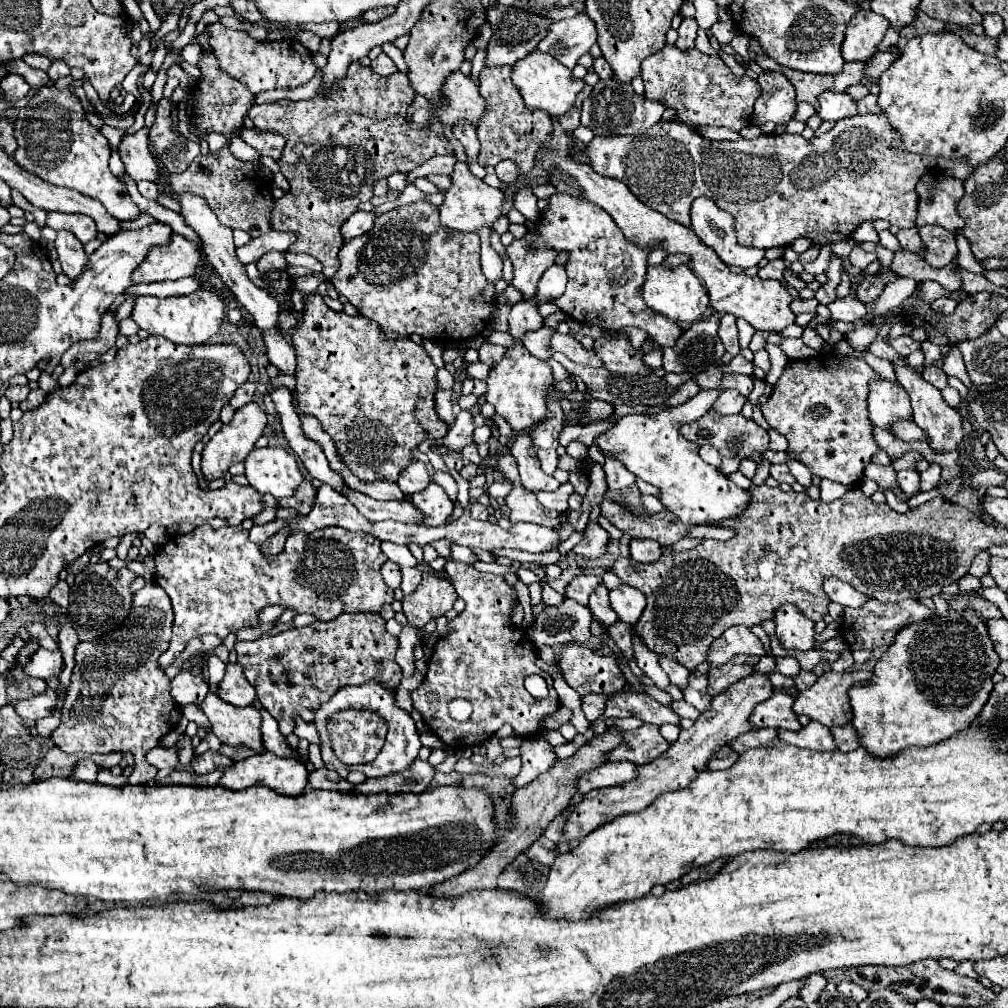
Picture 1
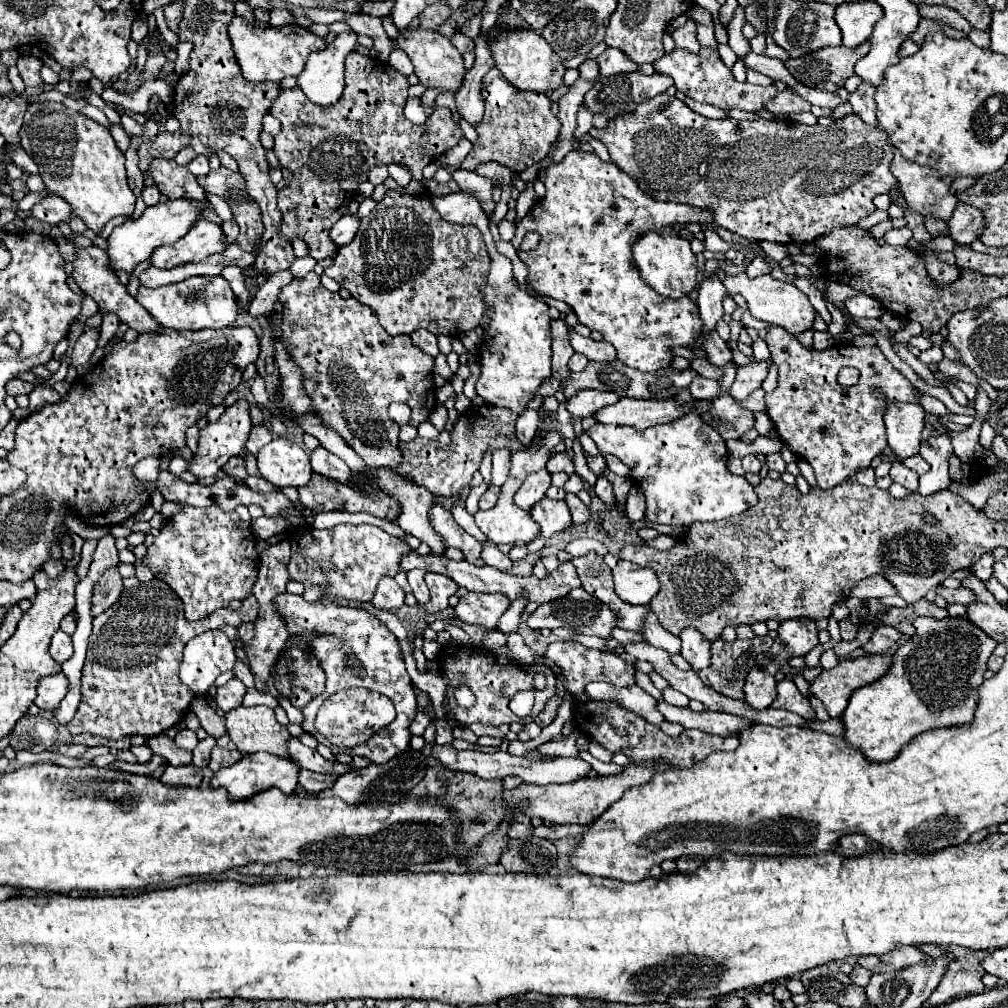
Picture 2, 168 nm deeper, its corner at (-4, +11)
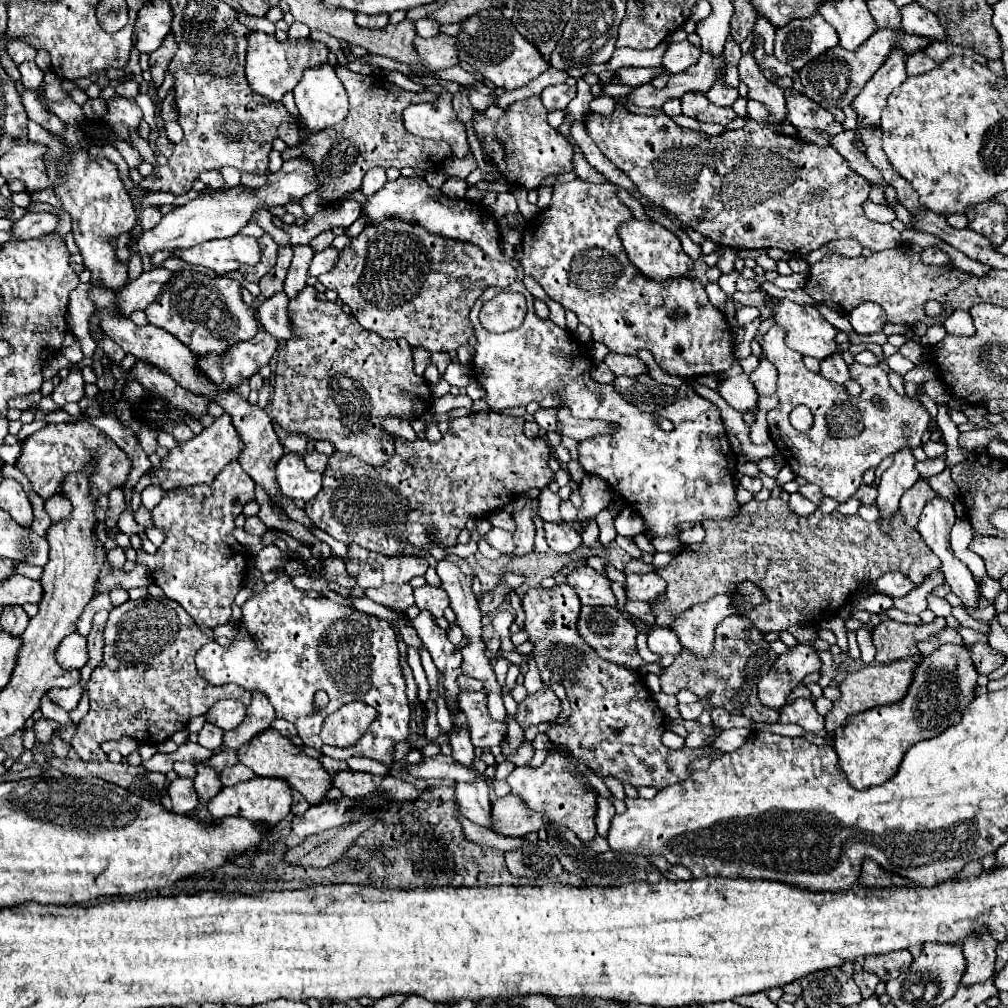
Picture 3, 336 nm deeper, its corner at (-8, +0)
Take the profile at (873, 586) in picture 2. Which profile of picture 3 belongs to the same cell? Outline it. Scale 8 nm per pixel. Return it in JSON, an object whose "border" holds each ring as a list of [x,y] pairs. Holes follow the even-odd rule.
{"border":[[[886,573],[880,579],[876,579],[876,585],[874,585],[876,593],[884,593],[892,599],[904,597],[912,589],[914,589],[914,583],[910,583],[910,579],[906,579],[906,575],[902,573]]]}

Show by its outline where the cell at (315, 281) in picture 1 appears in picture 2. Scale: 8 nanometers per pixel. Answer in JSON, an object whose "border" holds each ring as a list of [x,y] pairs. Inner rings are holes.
{"border":[[[302,256],[302,258],[296,258],[292,264],[290,264],[290,272],[294,278],[302,278],[304,274],[312,272],[316,266],[316,260],[310,258],[310,256]]]}

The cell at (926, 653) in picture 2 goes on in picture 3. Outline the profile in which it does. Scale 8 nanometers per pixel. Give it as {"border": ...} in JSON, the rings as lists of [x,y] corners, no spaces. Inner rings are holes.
{"border":[[[946,643],[932,655],[922,657],[914,669],[912,683],[904,699],[892,705],[872,707],[846,719],[836,735],[834,749],[840,757],[840,767],[856,789],[886,783],[896,771],[904,753],[918,741],[936,737],[948,727],[960,723],[964,711],[974,699],[978,671],[972,661],[970,647]]]}

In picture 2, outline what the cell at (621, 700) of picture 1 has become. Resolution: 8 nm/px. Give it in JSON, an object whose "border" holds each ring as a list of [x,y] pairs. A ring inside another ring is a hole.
{"border":[[[658,702],[658,710],[668,722],[678,722],[684,728],[698,728],[702,732],[718,734],[718,736],[730,736],[730,734],[740,734],[750,726],[750,720],[744,720],[740,716],[730,716],[726,712],[692,712],[688,706],[678,708],[668,702]]]}

